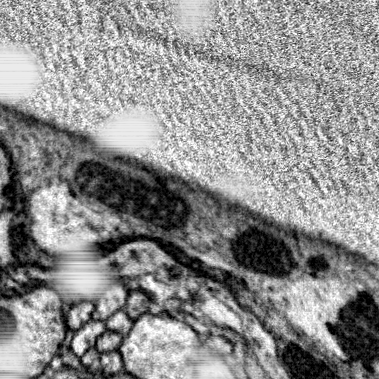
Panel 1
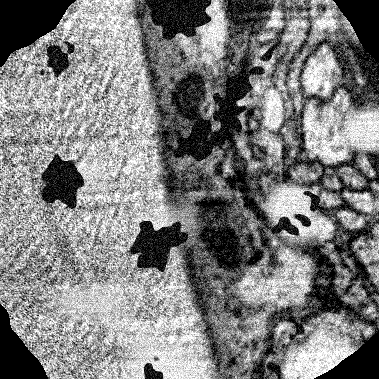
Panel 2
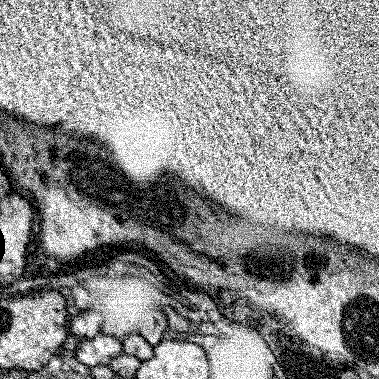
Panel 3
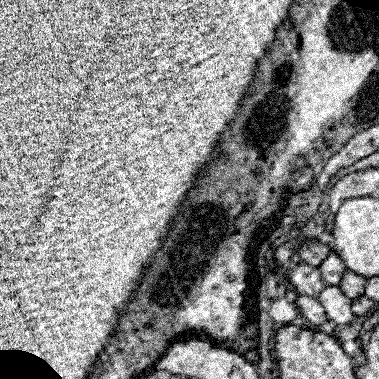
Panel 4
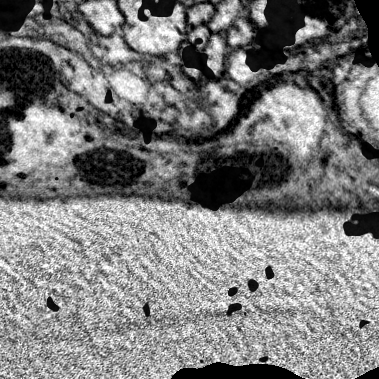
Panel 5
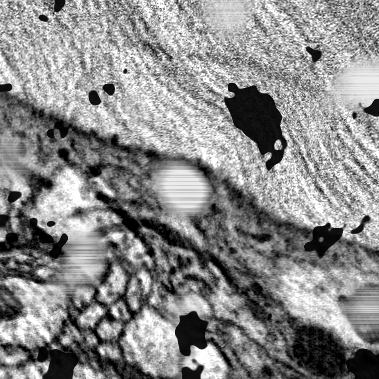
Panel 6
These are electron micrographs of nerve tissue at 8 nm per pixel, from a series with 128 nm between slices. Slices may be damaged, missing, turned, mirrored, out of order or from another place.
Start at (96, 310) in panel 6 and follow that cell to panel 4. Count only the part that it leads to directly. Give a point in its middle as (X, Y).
(339, 307)

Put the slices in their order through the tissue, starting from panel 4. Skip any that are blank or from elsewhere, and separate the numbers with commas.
4, 3, 1, 5, 2, 6

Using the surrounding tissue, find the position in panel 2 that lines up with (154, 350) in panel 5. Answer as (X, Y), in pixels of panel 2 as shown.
(15, 202)

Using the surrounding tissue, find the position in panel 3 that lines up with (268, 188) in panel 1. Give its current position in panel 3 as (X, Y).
(275, 193)

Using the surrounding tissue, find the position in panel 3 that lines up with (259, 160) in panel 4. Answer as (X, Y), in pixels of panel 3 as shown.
(237, 268)

